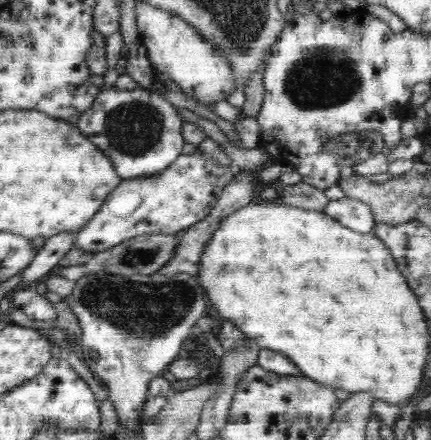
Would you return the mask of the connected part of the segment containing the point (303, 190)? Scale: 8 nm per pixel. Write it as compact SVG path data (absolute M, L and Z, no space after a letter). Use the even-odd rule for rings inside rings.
M303 182L288 186L281 185L279 186L279 192L279 201L302 209L323 211L331 200L326 197L324 190Z

